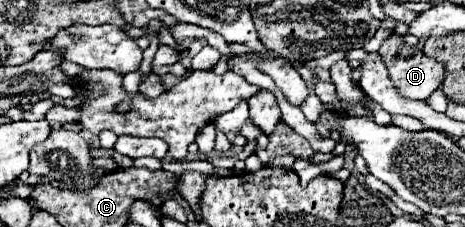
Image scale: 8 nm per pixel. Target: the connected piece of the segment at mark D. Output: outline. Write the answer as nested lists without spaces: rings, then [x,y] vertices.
[[[389,36],[379,48],[385,58],[389,78],[397,92],[409,100],[427,100],[443,80],[443,64],[407,46],[399,36]]]

